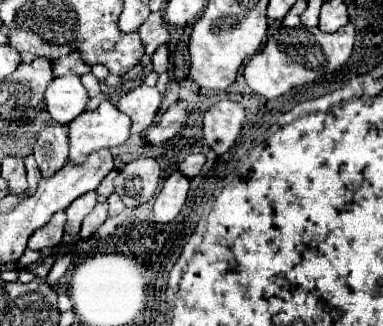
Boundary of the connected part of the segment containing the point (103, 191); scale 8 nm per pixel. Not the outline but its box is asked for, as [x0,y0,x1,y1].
[96,170,118,202]

